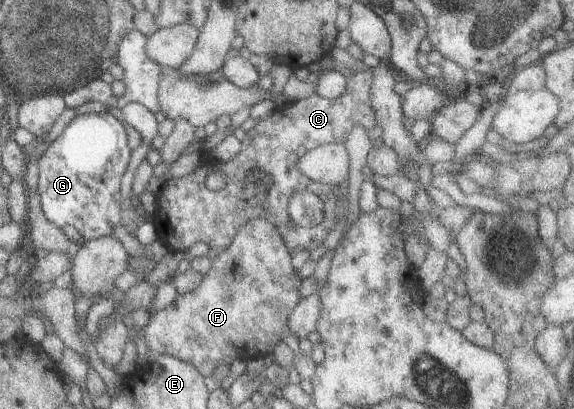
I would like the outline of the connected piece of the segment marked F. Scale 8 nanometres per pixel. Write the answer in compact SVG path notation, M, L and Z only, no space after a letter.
M254 217L250 221L245 222L242 226L239 226L230 244L228 244L226 248L219 250L216 256L212 258L211 267L208 269L208 272L201 275L201 281L194 290L184 293L183 295L177 295L175 300L165 309L160 309L151 313L147 324L142 328L132 328L132 330L128 330L128 336L132 340L136 340L137 343L144 342L144 346L156 355L170 355L182 362L189 362L203 377L210 376L219 362L230 364L235 358L245 358L246 356L249 358L256 358L256 356L265 356L271 352L271 348L280 341L282 332L288 331L285 322L288 313L300 300L299 294L297 293L300 281L301 279L298 277L297 271L292 268L290 252L283 243L276 227L265 218Z

